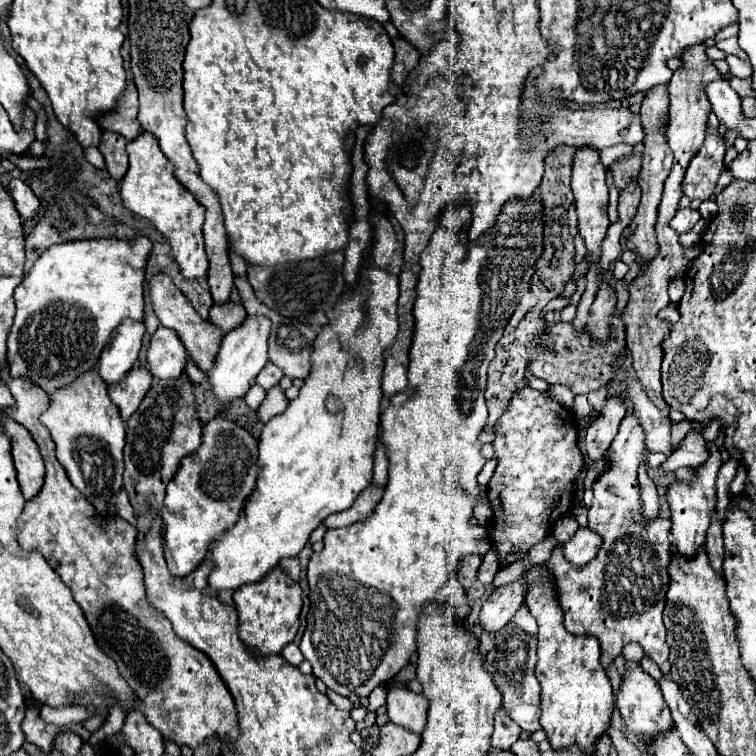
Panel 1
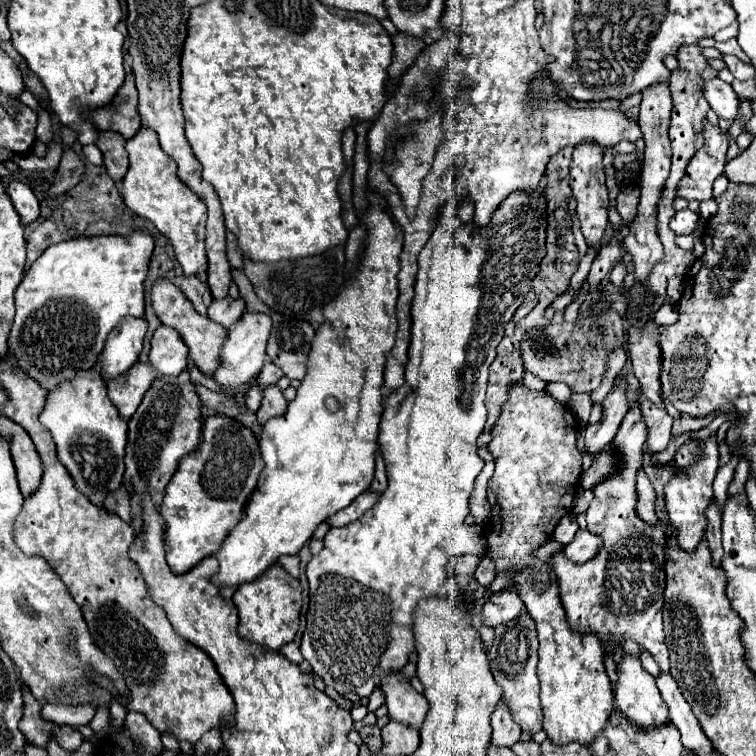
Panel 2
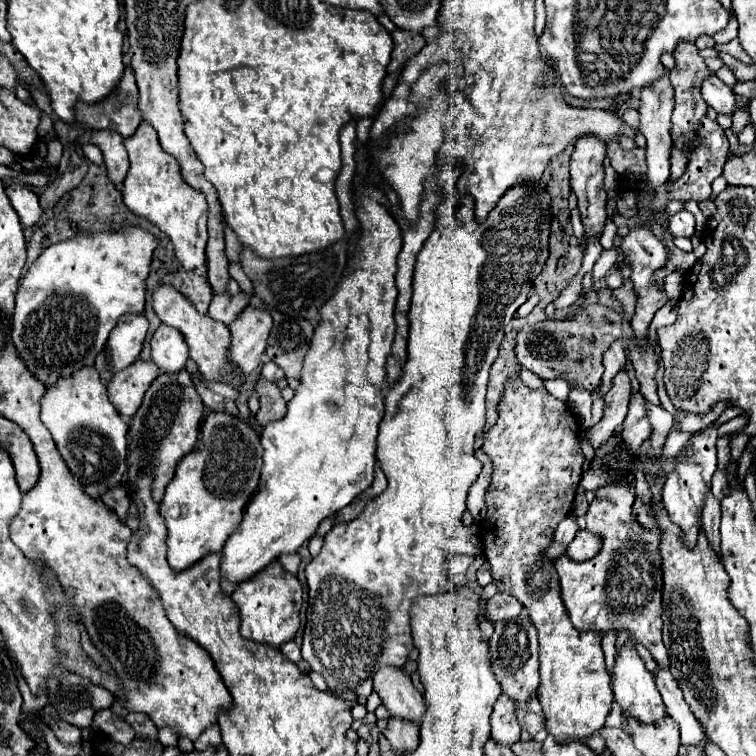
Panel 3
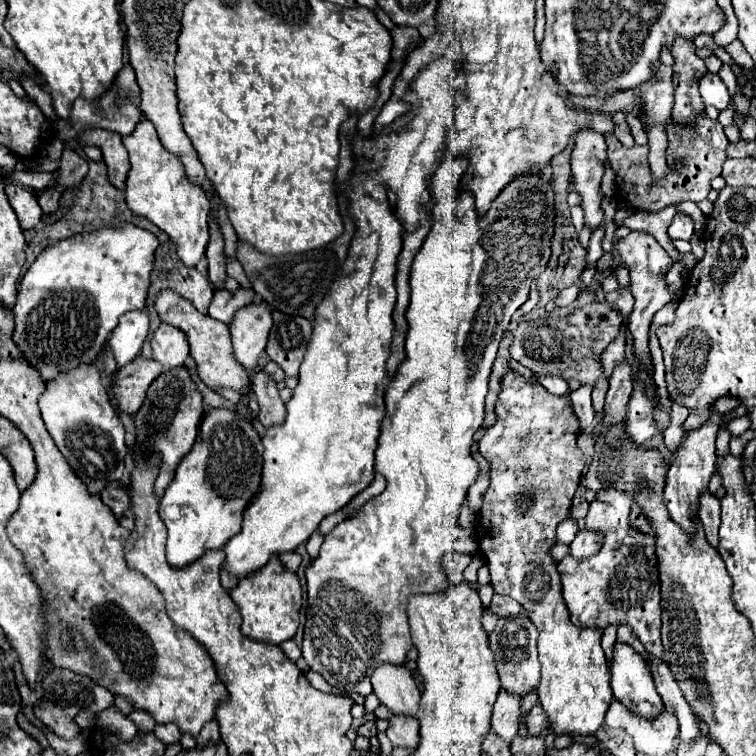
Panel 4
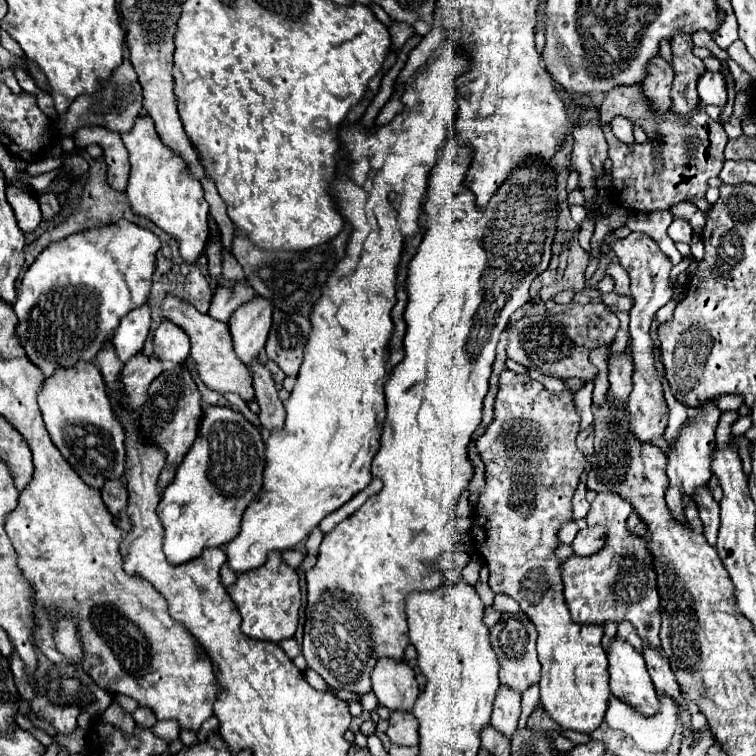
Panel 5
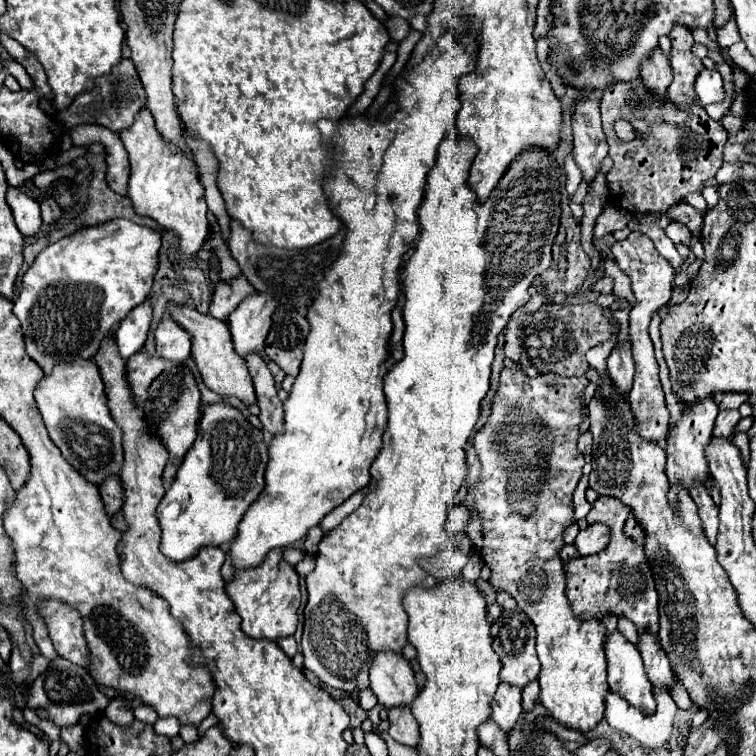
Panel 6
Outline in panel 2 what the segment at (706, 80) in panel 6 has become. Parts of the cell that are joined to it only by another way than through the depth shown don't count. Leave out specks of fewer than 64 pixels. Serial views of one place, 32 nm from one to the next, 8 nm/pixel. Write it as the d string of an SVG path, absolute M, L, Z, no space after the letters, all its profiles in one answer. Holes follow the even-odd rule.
M720 78L710 80L708 84L704 84L704 96L706 96L710 108L718 114L718 118L728 120L730 124L734 124L738 120L736 116L740 110L740 98L732 90L730 84L726 84Z

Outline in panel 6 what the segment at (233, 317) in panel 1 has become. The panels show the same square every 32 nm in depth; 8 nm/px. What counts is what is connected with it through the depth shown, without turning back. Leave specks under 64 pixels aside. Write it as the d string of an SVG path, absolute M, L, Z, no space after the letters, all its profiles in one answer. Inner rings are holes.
M244 276L234 278L230 282L220 282L214 290L210 314L224 322L238 308L238 304L250 294L254 294L254 288L248 284L248 280L244 280Z

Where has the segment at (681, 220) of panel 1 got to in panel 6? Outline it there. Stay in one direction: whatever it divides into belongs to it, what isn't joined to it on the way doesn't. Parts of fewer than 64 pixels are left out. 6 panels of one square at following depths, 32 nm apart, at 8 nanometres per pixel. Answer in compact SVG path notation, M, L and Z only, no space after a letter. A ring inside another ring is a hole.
M674 220L670 222L670 226L666 228L666 236L674 242L674 244L690 244L690 230L686 224Z

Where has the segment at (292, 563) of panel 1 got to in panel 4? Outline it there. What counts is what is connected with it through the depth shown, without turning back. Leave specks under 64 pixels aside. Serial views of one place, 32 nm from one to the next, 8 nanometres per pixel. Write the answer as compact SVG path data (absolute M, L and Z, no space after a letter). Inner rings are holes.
M286 552L284 556L280 556L280 560L282 560L282 564L284 564L288 570L292 570L292 572L296 572L298 566L300 566L300 562L302 562L302 558L300 558L298 552Z

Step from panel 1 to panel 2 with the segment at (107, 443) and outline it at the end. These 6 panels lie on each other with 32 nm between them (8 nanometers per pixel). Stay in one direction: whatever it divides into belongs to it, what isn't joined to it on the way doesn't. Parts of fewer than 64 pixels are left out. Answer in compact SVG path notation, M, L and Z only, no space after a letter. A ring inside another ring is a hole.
M92 368L80 372L76 380L68 380L64 388L48 392L40 422L50 430L58 448L58 458L68 468L76 488L86 494L92 504L102 508L106 496L122 484L126 446L126 422L110 402L102 376Z

